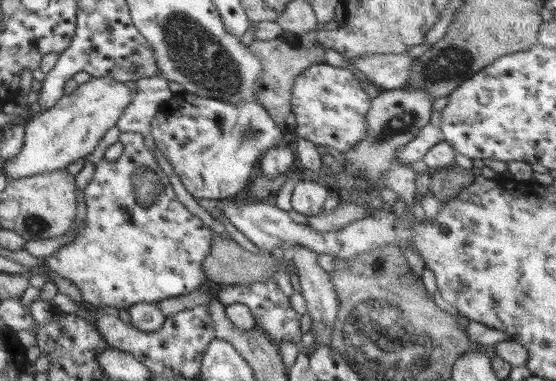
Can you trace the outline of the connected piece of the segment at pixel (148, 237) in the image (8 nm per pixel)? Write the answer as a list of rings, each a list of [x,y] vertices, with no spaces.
[[[121,132],[119,141],[124,146],[123,154],[116,161],[101,160],[95,166],[93,180],[86,184],[84,226],[68,246],[44,258],[46,272],[28,270],[26,276],[35,274],[50,278],[50,269],[76,285],[85,302],[93,306],[108,306],[118,310],[140,302],[157,303],[160,299],[188,294],[205,286],[208,278],[202,262],[211,250],[214,233],[204,222],[178,201],[169,178],[157,163],[155,156],[144,144],[138,132]]]

